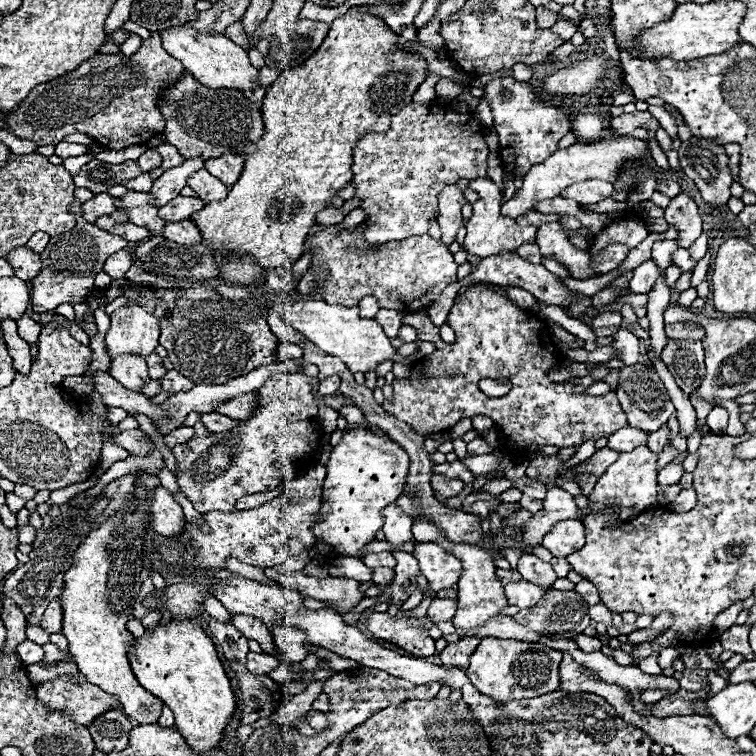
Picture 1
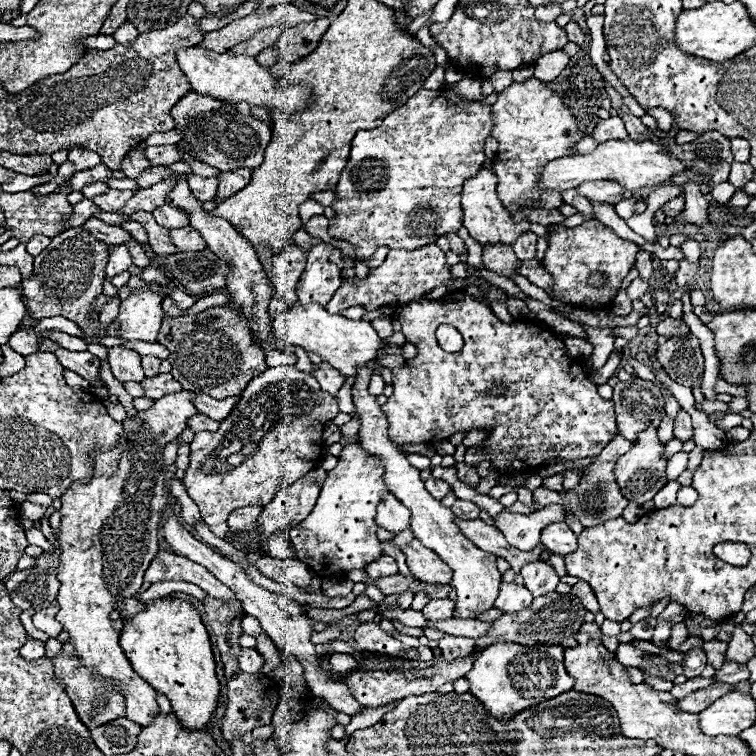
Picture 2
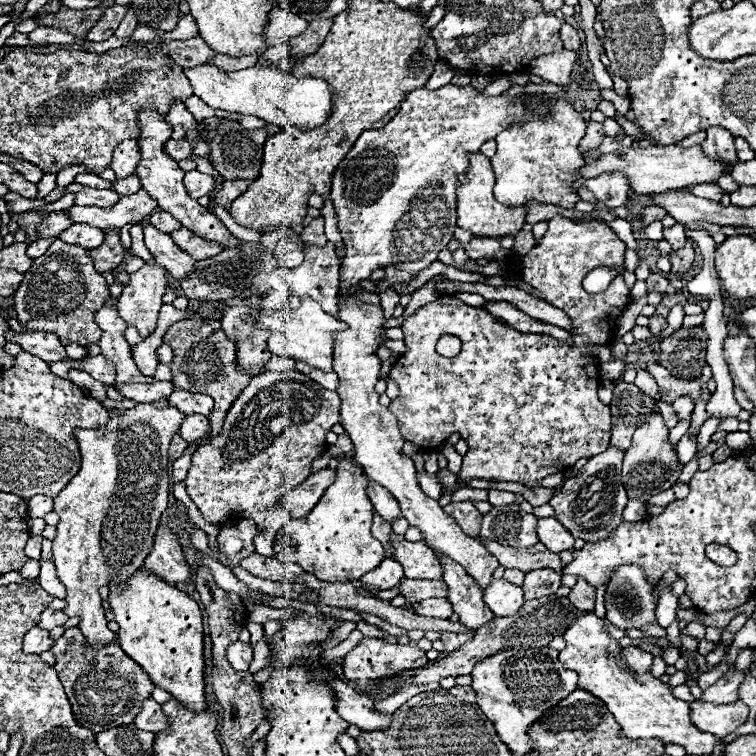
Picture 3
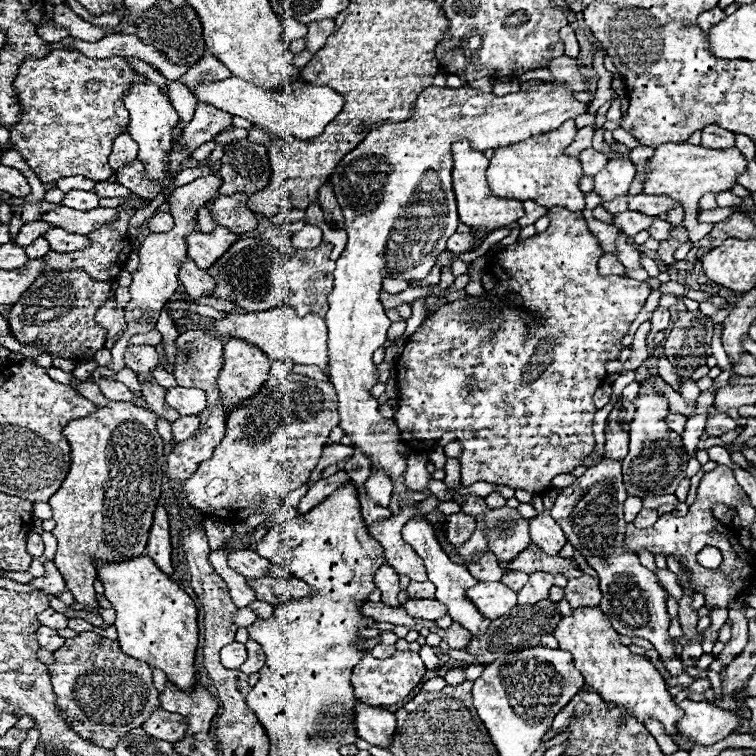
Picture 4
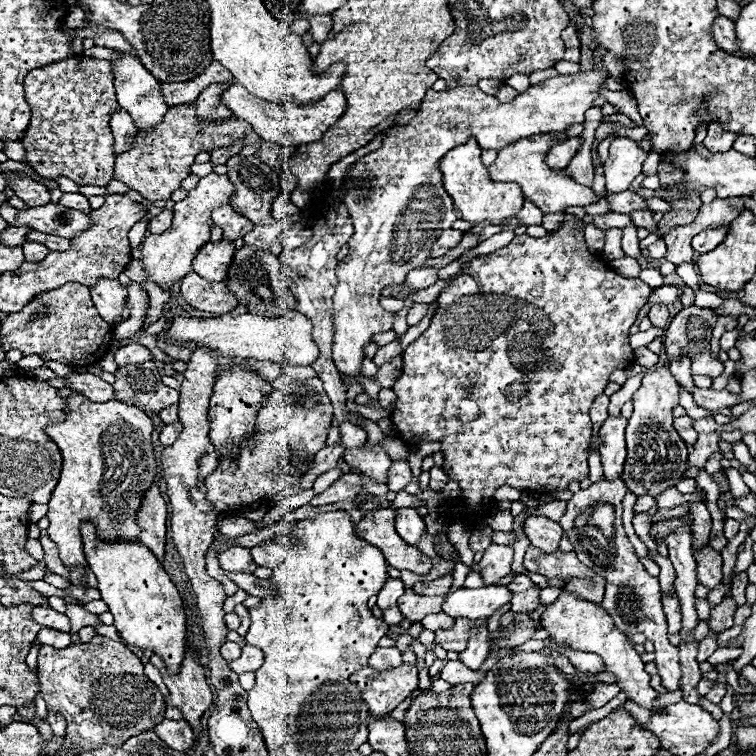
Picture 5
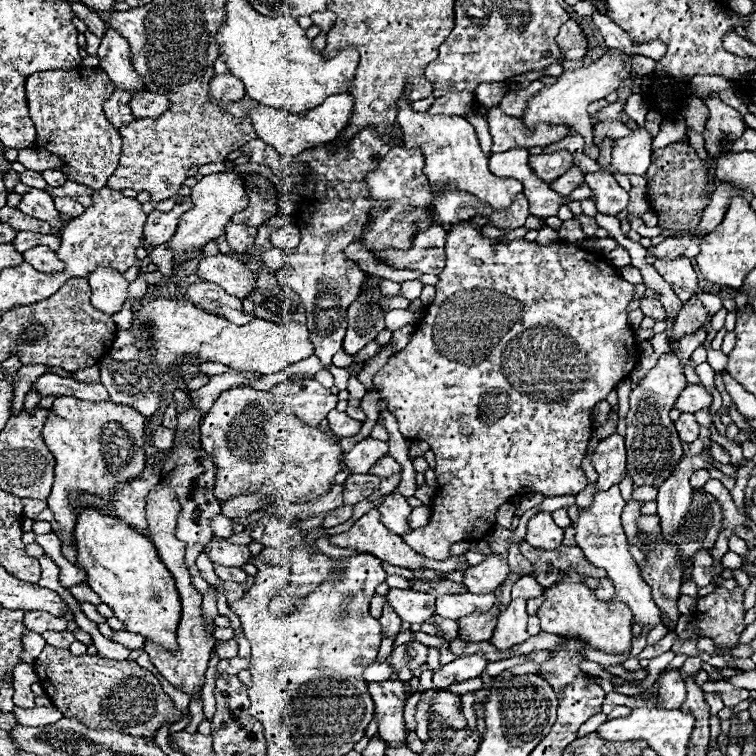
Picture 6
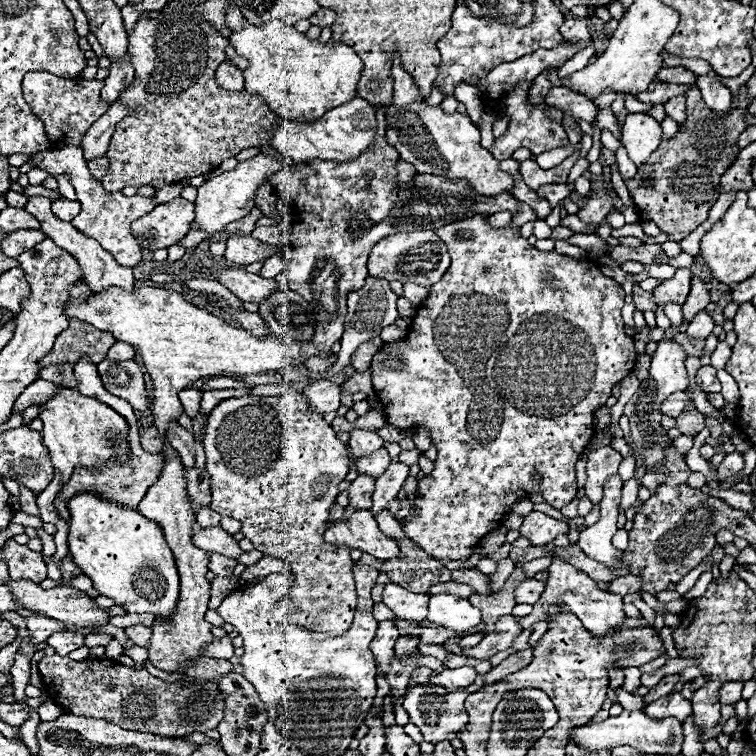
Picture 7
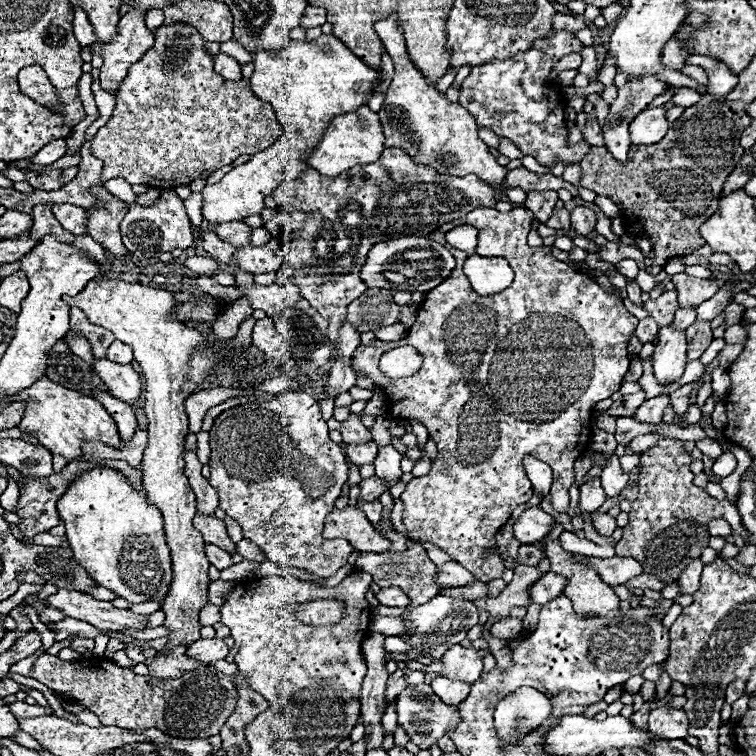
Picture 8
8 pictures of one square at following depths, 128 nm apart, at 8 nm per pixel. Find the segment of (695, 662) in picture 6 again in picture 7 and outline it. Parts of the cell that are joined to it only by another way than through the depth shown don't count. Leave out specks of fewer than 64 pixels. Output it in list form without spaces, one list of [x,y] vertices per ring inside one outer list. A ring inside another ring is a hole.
[[[678,674],[664,676],[656,686],[652,686],[652,690],[650,690],[646,696],[642,696],[644,706],[648,706],[648,704],[652,704],[654,700],[658,700],[660,696],[666,696],[668,692],[672,692],[672,688],[674,688],[674,684],[676,684],[676,682],[678,682]]]

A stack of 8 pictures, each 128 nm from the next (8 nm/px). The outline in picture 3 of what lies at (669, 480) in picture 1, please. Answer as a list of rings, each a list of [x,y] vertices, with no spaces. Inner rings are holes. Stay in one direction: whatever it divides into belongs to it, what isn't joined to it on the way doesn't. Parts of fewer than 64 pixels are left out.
[[[688,430],[688,434],[684,434],[682,440],[676,444],[676,450],[678,450],[680,462],[682,464],[688,464],[694,458],[694,454],[696,454],[696,434],[692,434]]]

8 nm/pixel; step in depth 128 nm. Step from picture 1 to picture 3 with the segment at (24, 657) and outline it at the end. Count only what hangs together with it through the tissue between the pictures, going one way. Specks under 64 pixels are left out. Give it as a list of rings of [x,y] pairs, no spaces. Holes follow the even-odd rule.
[[[32,628],[24,636],[24,652],[28,654],[42,654],[42,652],[48,652],[52,646],[54,646],[54,640],[50,638],[48,630]]]

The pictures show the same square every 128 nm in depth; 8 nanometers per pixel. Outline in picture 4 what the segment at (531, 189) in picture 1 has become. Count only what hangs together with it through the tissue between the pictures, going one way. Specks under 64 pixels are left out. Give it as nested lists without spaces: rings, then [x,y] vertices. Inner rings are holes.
[[[660,144],[656,148],[654,158],[648,160],[646,168],[650,170],[650,174],[646,174],[646,182],[644,182],[644,192],[648,194],[656,194],[656,196],[668,196],[676,202],[682,204],[684,208],[684,226],[688,230],[689,239],[695,243],[711,232],[712,224],[700,224],[698,222],[698,200],[706,194],[706,192],[726,192],[732,190],[732,186],[738,182],[738,176],[746,174],[746,158],[736,150],[736,148],[728,148],[728,150],[710,150],[710,148],[702,148],[702,146],[694,146],[694,144]]]

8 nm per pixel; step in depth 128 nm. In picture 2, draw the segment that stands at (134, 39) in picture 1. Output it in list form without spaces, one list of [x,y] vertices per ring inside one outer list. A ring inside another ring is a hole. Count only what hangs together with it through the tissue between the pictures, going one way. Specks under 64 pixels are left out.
[[[126,20],[126,22],[124,22],[124,24],[122,24],[122,26],[120,26],[112,36],[114,36],[114,40],[120,42],[120,44],[130,44],[130,42],[138,36],[138,30],[134,28],[132,22]]]

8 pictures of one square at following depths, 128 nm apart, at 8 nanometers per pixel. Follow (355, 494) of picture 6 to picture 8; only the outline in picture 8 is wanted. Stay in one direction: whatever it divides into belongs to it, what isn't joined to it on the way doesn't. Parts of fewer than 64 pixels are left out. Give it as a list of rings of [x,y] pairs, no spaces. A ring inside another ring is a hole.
[[[378,476],[366,478],[366,480],[360,482],[360,500],[376,500],[388,488],[390,488],[390,484],[386,484],[384,480],[380,480]]]

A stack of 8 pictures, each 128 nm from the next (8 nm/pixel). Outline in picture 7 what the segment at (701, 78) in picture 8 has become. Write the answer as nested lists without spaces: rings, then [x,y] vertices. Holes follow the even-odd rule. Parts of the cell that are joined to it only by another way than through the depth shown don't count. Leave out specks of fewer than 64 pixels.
[[[676,66],[676,68],[664,68],[658,76],[658,80],[668,82],[668,84],[694,84],[696,82],[696,74],[690,72],[684,66]]]

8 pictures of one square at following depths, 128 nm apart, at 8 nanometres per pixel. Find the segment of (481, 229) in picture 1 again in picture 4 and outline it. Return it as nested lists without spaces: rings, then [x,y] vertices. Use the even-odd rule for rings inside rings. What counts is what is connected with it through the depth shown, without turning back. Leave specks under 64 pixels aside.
[[[460,140],[460,142],[452,144],[452,154],[454,154],[452,188],[454,188],[456,202],[458,202],[460,222],[464,222],[466,226],[472,226],[472,228],[488,228],[492,232],[498,228],[506,228],[524,216],[524,206],[520,200],[506,200],[506,198],[498,198],[492,194],[492,190],[484,178],[488,160],[480,150],[474,150],[468,144],[468,140]]]

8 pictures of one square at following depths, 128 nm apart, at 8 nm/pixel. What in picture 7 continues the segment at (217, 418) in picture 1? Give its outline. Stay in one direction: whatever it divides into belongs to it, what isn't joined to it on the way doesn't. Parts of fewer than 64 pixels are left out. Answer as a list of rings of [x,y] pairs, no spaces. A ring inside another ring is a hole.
[[[150,426],[142,436],[140,436],[140,444],[148,454],[158,454],[162,448],[162,438],[158,436],[158,430],[154,426]]]

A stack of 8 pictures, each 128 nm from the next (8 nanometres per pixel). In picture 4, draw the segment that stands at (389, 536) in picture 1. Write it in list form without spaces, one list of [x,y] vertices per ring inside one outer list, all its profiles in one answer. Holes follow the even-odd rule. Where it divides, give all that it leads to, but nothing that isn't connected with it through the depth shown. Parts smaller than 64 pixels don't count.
[[[372,468],[370,478],[366,480],[364,488],[366,488],[368,496],[378,502],[378,506],[388,508],[388,502],[390,502],[390,496],[392,496],[392,480],[390,480],[388,472]]]

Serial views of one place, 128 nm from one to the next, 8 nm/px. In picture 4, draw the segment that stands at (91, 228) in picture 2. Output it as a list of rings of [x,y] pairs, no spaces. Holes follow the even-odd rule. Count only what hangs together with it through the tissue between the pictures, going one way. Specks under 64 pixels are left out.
[[[62,228],[48,230],[44,238],[56,252],[74,252],[76,248],[84,248],[84,244],[88,244],[88,238],[84,234],[68,234]]]

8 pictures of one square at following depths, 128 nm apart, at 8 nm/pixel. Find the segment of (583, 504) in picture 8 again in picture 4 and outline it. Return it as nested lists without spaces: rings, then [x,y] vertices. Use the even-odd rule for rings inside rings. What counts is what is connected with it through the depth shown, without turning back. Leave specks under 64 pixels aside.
[[[620,400],[606,420],[606,444],[604,458],[606,460],[624,460],[628,454],[628,428],[632,422],[636,408],[632,402]]]

